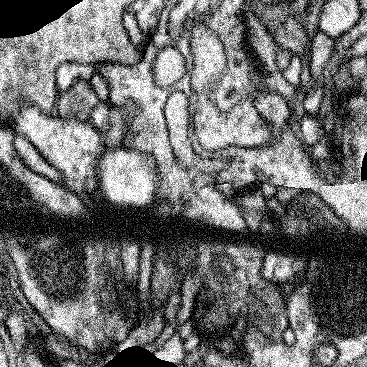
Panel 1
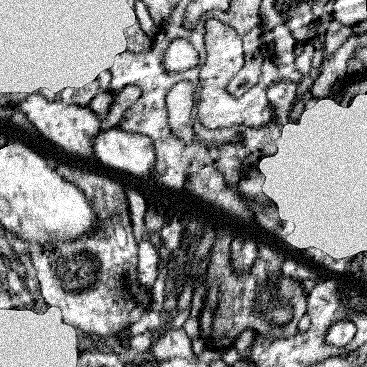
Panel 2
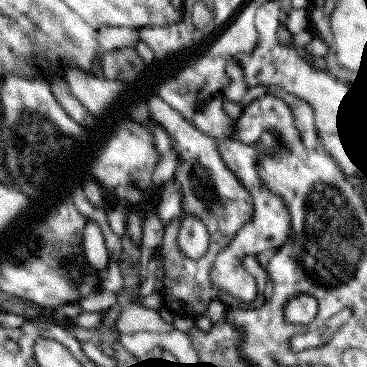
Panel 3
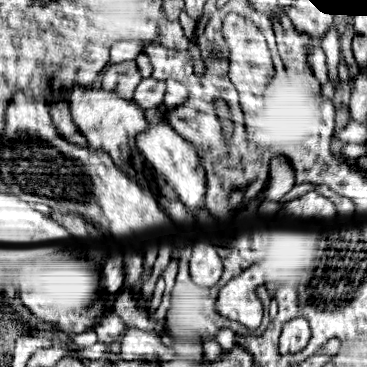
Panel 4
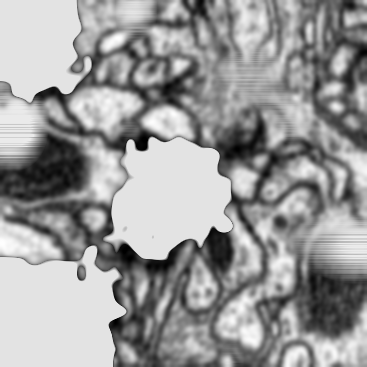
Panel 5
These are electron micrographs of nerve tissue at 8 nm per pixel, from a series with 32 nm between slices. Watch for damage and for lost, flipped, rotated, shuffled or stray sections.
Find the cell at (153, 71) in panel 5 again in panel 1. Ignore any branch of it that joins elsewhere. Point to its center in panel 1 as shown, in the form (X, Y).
(100, 115)

